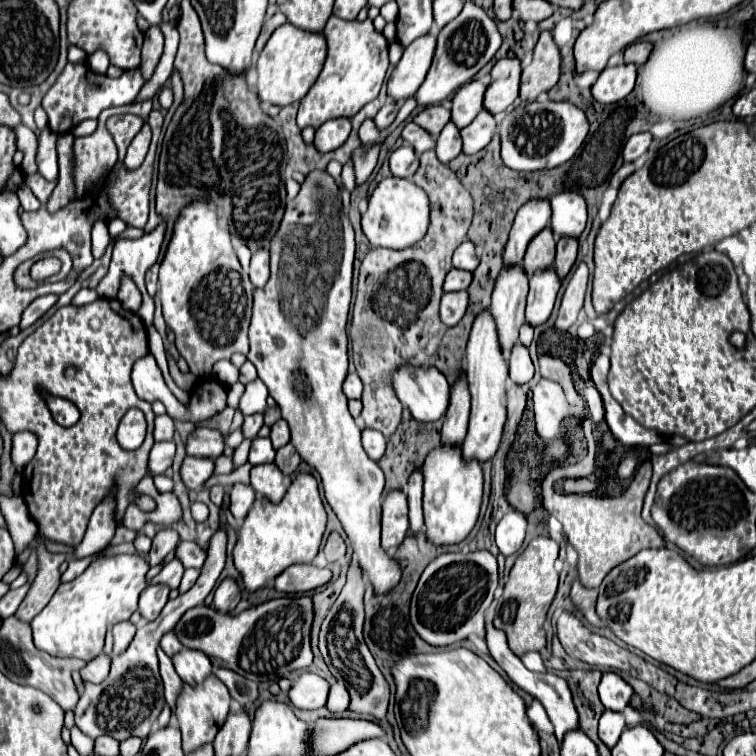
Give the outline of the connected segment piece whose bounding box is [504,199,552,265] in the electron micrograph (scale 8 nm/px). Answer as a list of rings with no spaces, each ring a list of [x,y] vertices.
[[[530,199],[518,209],[516,221],[510,231],[510,239],[506,243],[504,263],[508,265],[522,263],[528,243],[536,233],[540,233],[550,223],[550,215],[552,215],[550,199]]]

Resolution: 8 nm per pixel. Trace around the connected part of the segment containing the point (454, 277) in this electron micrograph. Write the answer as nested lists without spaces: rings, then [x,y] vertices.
[[[452,269],[448,271],[446,275],[446,281],[444,281],[444,291],[462,291],[466,289],[468,285],[472,283],[472,273],[470,271],[464,271],[464,269]]]

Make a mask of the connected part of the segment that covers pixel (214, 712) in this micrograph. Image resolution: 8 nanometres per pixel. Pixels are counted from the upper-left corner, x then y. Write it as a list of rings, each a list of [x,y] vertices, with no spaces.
[[[210,675],[204,683],[194,685],[194,687],[184,683],[184,691],[180,693],[180,699],[176,703],[176,719],[178,719],[180,731],[182,731],[182,749],[186,755],[194,753],[196,749],[214,741],[216,733],[220,731],[220,727],[224,725],[224,721],[228,717],[230,701],[232,701],[232,697],[230,697],[228,689],[214,675]]]

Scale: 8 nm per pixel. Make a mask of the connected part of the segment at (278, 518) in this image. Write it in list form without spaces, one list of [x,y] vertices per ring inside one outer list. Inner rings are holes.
[[[296,475],[278,505],[268,503],[268,499],[256,495],[246,521],[238,531],[238,543],[234,547],[234,565],[242,575],[244,589],[254,593],[266,587],[270,579],[278,577],[290,565],[312,563],[320,549],[324,529],[326,511],[318,493],[318,483],[312,475]]]

